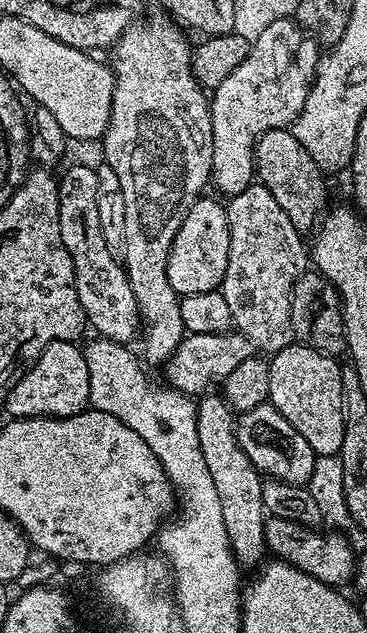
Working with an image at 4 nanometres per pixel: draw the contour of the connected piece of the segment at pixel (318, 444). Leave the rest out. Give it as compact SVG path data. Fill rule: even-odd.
M292 345L270 356L269 402L309 441L316 456L338 455L345 437L343 416L343 372L330 355L322 355L302 345Z

